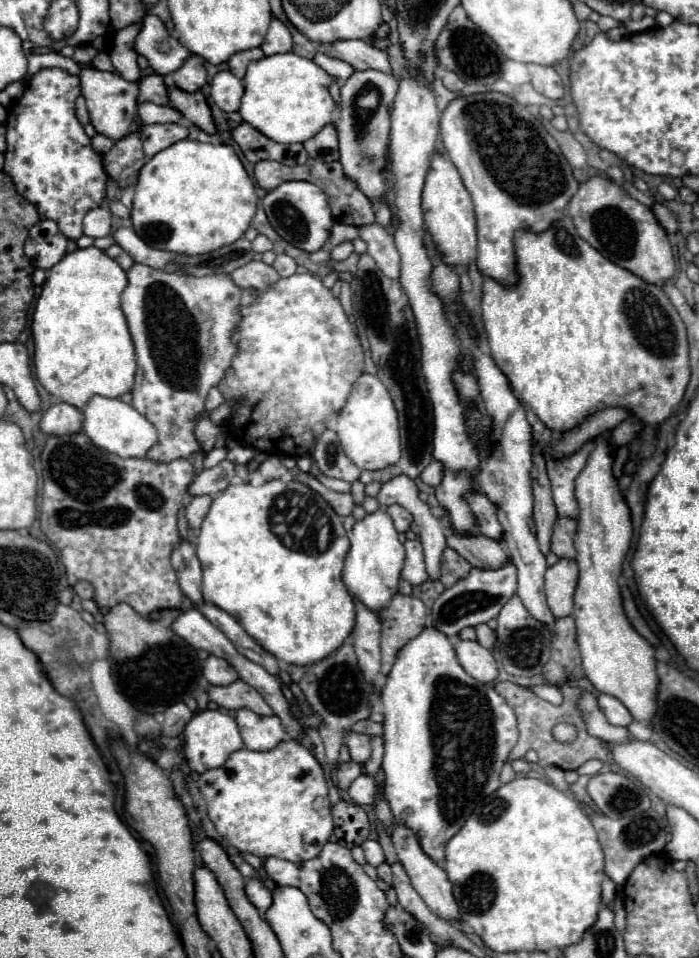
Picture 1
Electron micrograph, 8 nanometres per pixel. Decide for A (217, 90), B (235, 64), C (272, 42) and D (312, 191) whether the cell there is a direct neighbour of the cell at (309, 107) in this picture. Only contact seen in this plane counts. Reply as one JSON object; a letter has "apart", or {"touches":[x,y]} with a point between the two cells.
{"A":{"touches":[242,96]},"B":{"touches":[250,64]},"C":{"touches":[278,53]},"D":"apart"}

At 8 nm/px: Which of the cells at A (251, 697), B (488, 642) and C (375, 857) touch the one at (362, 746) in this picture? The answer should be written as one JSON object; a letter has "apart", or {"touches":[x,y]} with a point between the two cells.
{"A":"apart","B":"apart","C":"apart"}

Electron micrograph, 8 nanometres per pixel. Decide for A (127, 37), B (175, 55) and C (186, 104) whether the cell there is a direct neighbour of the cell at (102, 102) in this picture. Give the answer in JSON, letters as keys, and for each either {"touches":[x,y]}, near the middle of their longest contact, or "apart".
{"A":{"touches":[124,77]},"B":"apart","C":"apart"}

